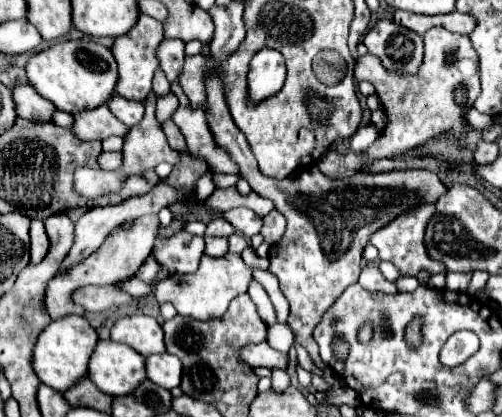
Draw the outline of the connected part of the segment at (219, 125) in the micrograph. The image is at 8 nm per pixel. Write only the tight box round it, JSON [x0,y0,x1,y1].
[205,71,447,369]

